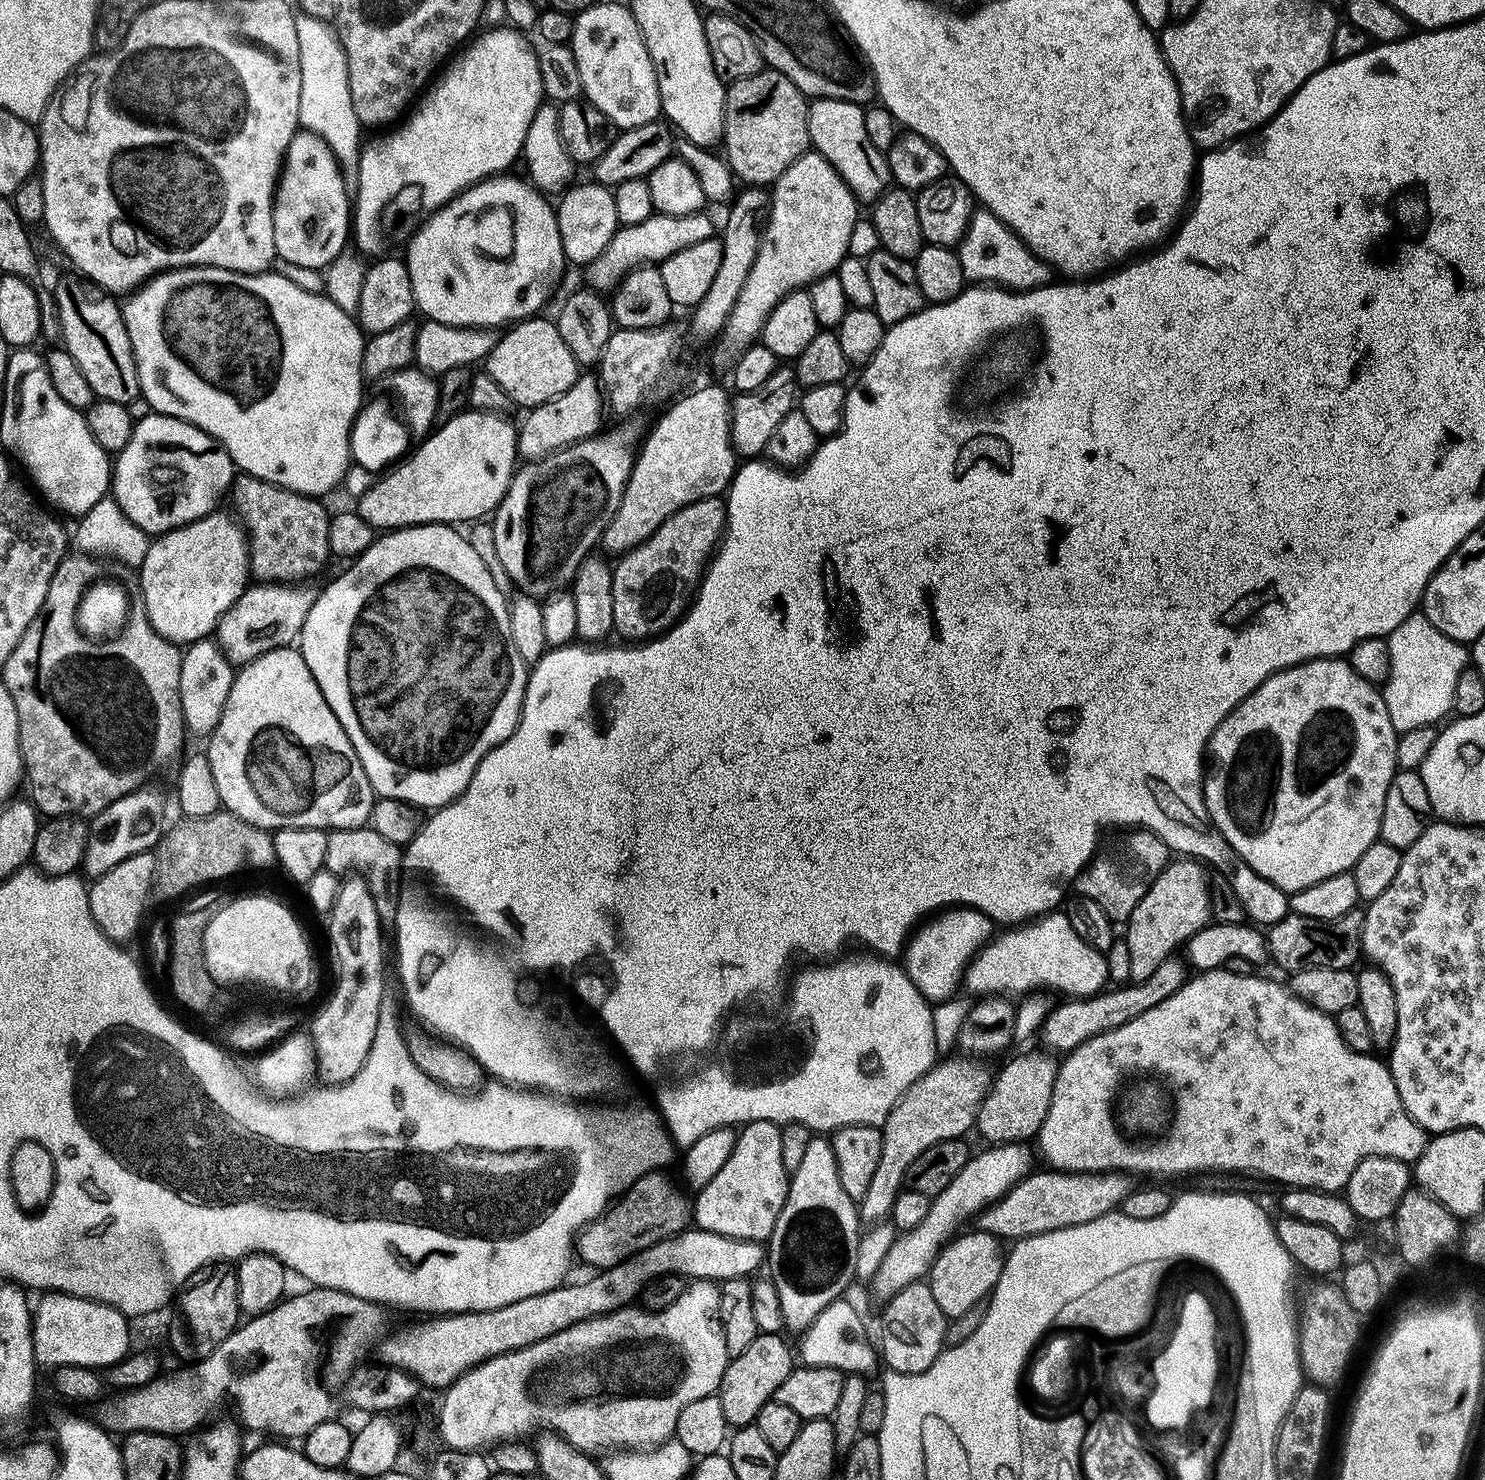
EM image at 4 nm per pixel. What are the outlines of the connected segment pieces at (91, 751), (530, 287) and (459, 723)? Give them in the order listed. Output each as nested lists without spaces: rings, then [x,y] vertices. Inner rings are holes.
[[[69,554],[58,566],[54,578],[50,582],[50,590],[46,594],[46,602],[42,606],[40,613],[30,622],[26,634],[22,634],[22,642],[14,646],[14,654],[6,658],[2,666],[2,682],[6,690],[10,690],[10,698],[14,698],[14,710],[18,714],[18,734],[20,735],[20,756],[24,760],[24,776],[26,777],[26,788],[30,793],[30,799],[36,805],[37,812],[45,817],[53,816],[79,816],[81,818],[91,818],[98,815],[102,810],[106,810],[116,799],[122,798],[137,788],[143,788],[149,783],[152,772],[159,770],[163,764],[168,764],[176,755],[181,755],[180,747],[184,744],[186,729],[184,726],[184,715],[182,714],[182,702],[180,701],[180,667],[182,666],[182,648],[179,644],[171,644],[162,634],[150,626],[150,618],[146,614],[144,596],[140,591],[132,591],[133,613],[132,619],[126,620],[126,614],[122,616],[120,624],[112,628],[112,632],[106,634],[92,634],[84,628],[82,624],[82,608],[78,608],[82,598],[88,598],[86,592],[90,590],[90,582],[98,574],[106,575],[106,570],[110,570],[113,563],[108,558],[93,558],[87,554]]]
[[[501,174],[499,176],[490,176],[487,180],[482,180],[479,184],[468,188],[465,192],[458,193],[450,203],[443,204],[439,210],[433,212],[416,229],[416,233],[408,241],[406,245],[406,251],[408,251],[406,263],[412,289],[414,290],[414,298],[416,299],[416,308],[418,312],[421,312],[421,317],[436,320],[440,324],[449,324],[450,326],[500,330],[521,320],[535,317],[539,313],[536,311],[547,302],[548,295],[552,292],[552,287],[559,282],[560,275],[563,274],[564,268],[566,269],[564,251],[562,250],[562,238],[558,234],[556,210],[551,203],[548,205],[549,197],[541,189],[533,186],[527,179],[524,179],[525,181],[519,180],[518,177],[512,175]]]
[[[414,524],[385,531],[362,555],[349,563],[352,565],[337,580],[332,580],[319,589],[319,596],[298,639],[298,651],[310,674],[314,674],[330,710],[334,710],[338,722],[342,722],[342,730],[346,730],[346,738],[350,738],[362,762],[362,770],[366,770],[366,778],[372,784],[373,793],[377,797],[398,798],[421,810],[443,808],[445,804],[459,798],[478,770],[482,758],[486,758],[490,750],[497,748],[516,731],[530,671],[522,654],[514,650],[514,642],[510,639],[509,601],[506,596],[504,600],[487,562],[480,557],[479,550],[466,537],[459,536],[456,532],[459,531],[447,524]]]

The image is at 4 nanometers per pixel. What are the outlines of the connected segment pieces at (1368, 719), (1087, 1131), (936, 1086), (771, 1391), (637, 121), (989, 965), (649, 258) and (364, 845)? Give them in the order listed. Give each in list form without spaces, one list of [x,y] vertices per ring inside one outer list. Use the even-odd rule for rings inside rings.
[[[1324,656],[1321,660],[1307,660],[1304,664],[1295,664],[1293,668],[1284,668],[1275,672],[1266,682],[1262,682],[1241,704],[1214,730],[1208,740],[1206,749],[1206,775],[1204,781],[1204,801],[1208,807],[1208,816],[1214,826],[1234,846],[1234,850],[1262,878],[1269,880],[1289,894],[1298,890],[1306,890],[1306,886],[1314,886],[1314,882],[1322,882],[1322,878],[1330,878],[1334,874],[1352,872],[1355,864],[1366,850],[1378,840],[1380,823],[1382,822],[1382,806],[1386,802],[1386,790],[1390,790],[1390,782],[1398,771],[1396,763],[1396,727],[1390,722],[1390,714],[1386,710],[1381,689],[1371,684],[1362,674],[1352,669],[1344,658]]]
[[[1214,968],[1210,972],[1201,972],[1193,975],[1184,981],[1184,985],[1176,993],[1170,994],[1165,1001],[1159,1002],[1153,1009],[1138,1014],[1138,1018],[1134,1018],[1114,1030],[1103,1032],[1086,1042],[1082,1042],[1074,1051],[1067,1053],[1063,1057],[1062,1063],[1056,1070],[1054,1098],[1050,1102],[1048,1117],[1046,1122],[1042,1122],[1038,1133],[1038,1141],[1040,1140],[1038,1156],[1039,1159],[1041,1156],[1048,1163],[1045,1165],[1049,1169],[1057,1172],[1127,1172],[1136,1178],[1139,1178],[1139,1176],[1192,1176],[1195,1172],[1241,1172],[1244,1176],[1261,1176],[1264,1180],[1277,1180],[1278,1183],[1284,1184],[1280,1186],[1318,1188],[1321,1192],[1339,1193],[1350,1182],[1350,1174],[1354,1174],[1354,1166],[1358,1166],[1358,1162],[1362,1162],[1371,1156],[1385,1156],[1395,1160],[1415,1162],[1426,1150],[1430,1139],[1429,1133],[1425,1132],[1422,1126],[1418,1126],[1418,1122],[1414,1122],[1414,1118],[1410,1118],[1406,1106],[1402,1106],[1402,1098],[1398,1098],[1398,1090],[1394,1086],[1394,1078],[1392,1077],[1392,1072],[1388,1069],[1387,1063],[1383,1059],[1375,1060],[1375,1058],[1380,1059],[1366,1052],[1350,1050],[1350,1046],[1346,1046],[1342,1034],[1338,1034],[1338,1026],[1335,1019],[1329,1013],[1312,1008],[1304,1000],[1298,999],[1292,992],[1291,987],[1284,985],[1283,988],[1282,985],[1275,984],[1272,980],[1263,980],[1260,974],[1243,976],[1242,974],[1227,972],[1224,968]]]
[[[959,1057],[937,1061],[931,1070],[907,1088],[902,1098],[887,1115],[886,1122],[881,1125],[880,1129],[883,1134],[881,1157],[878,1158],[877,1169],[874,1170],[869,1189],[858,1202],[861,1223],[871,1226],[885,1221],[891,1215],[897,1194],[903,1189],[908,1167],[918,1158],[918,1155],[922,1154],[922,1151],[934,1146],[935,1142],[961,1139],[968,1134],[966,1133],[968,1130],[970,1132],[975,1127],[977,1112],[988,1092],[992,1074],[991,1071],[988,1072],[982,1065],[978,1064],[977,1059]]]
[[[761,1332],[754,1342],[750,1342],[747,1350],[729,1359],[718,1395],[722,1402],[722,1414],[726,1414],[726,1422],[733,1429],[749,1427],[755,1421],[758,1410],[774,1399],[778,1386],[790,1378],[794,1367],[794,1348],[782,1337],[775,1332]]]
[[[594,2],[589,8],[583,8],[580,12],[575,13],[570,47],[573,58],[577,62],[578,73],[581,75],[583,95],[588,103],[598,106],[598,110],[602,110],[602,114],[606,114],[608,121],[617,129],[637,128],[661,115],[656,71],[650,54],[646,50],[642,30],[627,3],[600,4],[600,2]]]
[[[1053,910],[1031,922],[1001,932],[1004,932],[1001,936],[996,934],[989,939],[964,970],[962,984],[965,989],[968,987],[973,992],[973,997],[1001,994],[1008,998],[1021,998],[1037,990],[1057,988],[1058,991],[1065,992],[1065,997],[1083,998],[1096,995],[1109,983],[1107,955],[1080,938],[1063,911]]]
[[[703,211],[691,212],[685,216],[653,214],[646,218],[646,222],[617,227],[614,238],[610,238],[606,250],[602,250],[602,254],[598,254],[598,258],[594,258],[592,263],[587,265],[587,283],[601,294],[611,293],[635,268],[659,265],[666,257],[678,254],[678,250],[694,246],[694,242],[713,239],[712,220],[704,215]]]
[[[367,826],[362,828],[338,828],[328,832],[324,868],[340,874],[361,876],[370,886],[370,894],[376,903],[381,921],[392,922],[402,899],[402,873],[405,871],[404,854],[401,845],[389,842],[378,834],[378,830]]]

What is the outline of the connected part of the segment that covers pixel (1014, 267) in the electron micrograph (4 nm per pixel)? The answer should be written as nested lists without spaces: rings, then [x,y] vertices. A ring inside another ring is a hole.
[[[976,210],[964,239],[958,245],[961,268],[965,281],[980,286],[999,286],[1017,292],[1027,292],[1030,288],[1043,288],[1053,279],[1053,269],[1039,260],[1033,252],[992,212]]]

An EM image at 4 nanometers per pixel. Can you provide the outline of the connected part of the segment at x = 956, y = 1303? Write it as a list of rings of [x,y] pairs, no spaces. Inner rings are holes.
[[[968,1231],[949,1240],[940,1249],[926,1277],[926,1283],[934,1294],[934,1302],[938,1302],[938,1310],[942,1310],[945,1318],[963,1314],[978,1299],[989,1298],[1004,1269],[1006,1252],[1001,1241],[985,1232]]]

